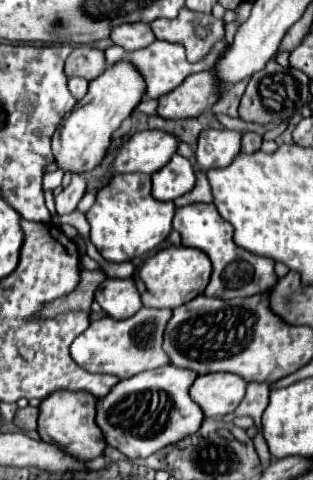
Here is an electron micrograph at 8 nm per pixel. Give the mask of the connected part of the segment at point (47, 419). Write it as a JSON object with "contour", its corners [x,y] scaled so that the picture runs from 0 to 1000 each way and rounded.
{"contour":[[[176,813],[125,842],[125,908],[137,917],[176,921],[195,938],[220,942],[252,958],[297,958],[329,946],[335,913],[304,883],[304,842],[310,829],[284,817],[233,817],[233,813]]]}

